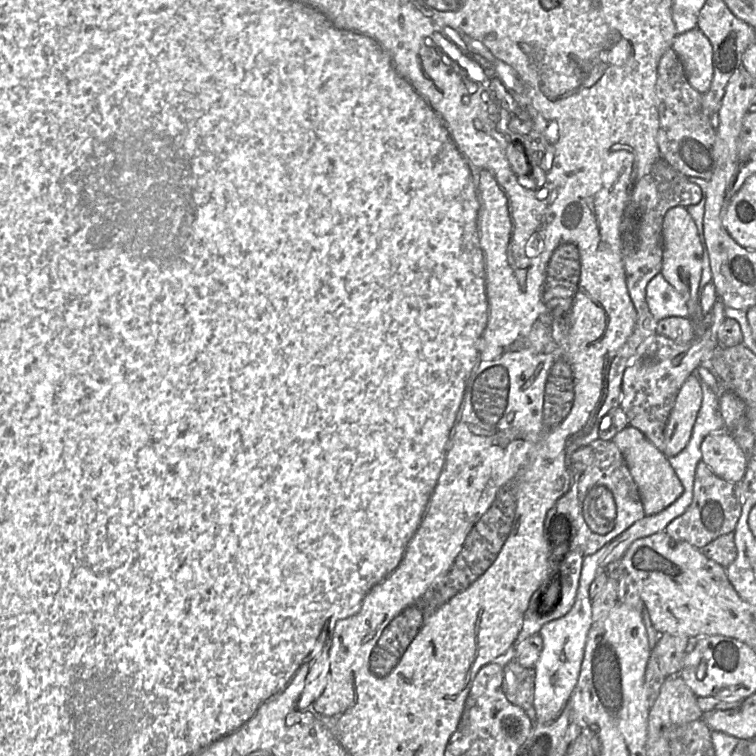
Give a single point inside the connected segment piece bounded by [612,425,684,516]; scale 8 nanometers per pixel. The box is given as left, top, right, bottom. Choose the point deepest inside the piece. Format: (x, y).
(659, 487)

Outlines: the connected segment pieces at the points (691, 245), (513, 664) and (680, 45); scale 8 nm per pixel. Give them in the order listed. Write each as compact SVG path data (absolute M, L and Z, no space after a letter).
M676 206L668 210L662 224L662 239L663 259L660 273L686 300L689 317L693 324L701 322L704 316L700 305L699 284L702 274L703 249L697 226L687 208Z
M515 656L502 661L502 690L507 700L530 713L534 702L535 669L521 666Z
M696 27L677 34L672 48L682 62L690 85L705 94L713 79L713 50L707 36Z

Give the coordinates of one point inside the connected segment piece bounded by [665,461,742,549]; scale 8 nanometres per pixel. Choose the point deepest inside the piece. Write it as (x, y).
(715, 509)

